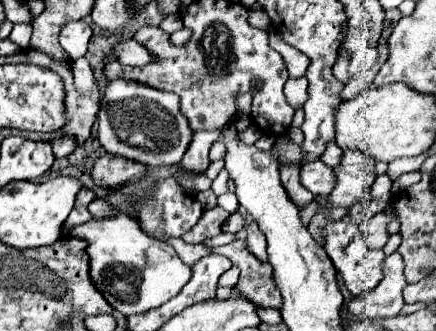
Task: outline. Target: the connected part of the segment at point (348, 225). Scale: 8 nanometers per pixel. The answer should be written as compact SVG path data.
M384 174L384 176L378 176L378 192L372 194L368 192L368 200L362 200L360 204L352 206L348 216L340 222L334 222L334 224L328 224L328 228L324 228L322 232L322 238L324 238L324 250L326 254L330 256L336 272L342 276L346 288L354 294L354 296L360 296L368 290L372 290L380 280L382 280L382 262L384 262L384 252L382 250L374 250L374 248L366 248L366 240L362 234L358 234L358 226L362 222L368 220L368 216L374 216L378 212L384 210L384 206L388 204L388 198L392 196L392 180Z

